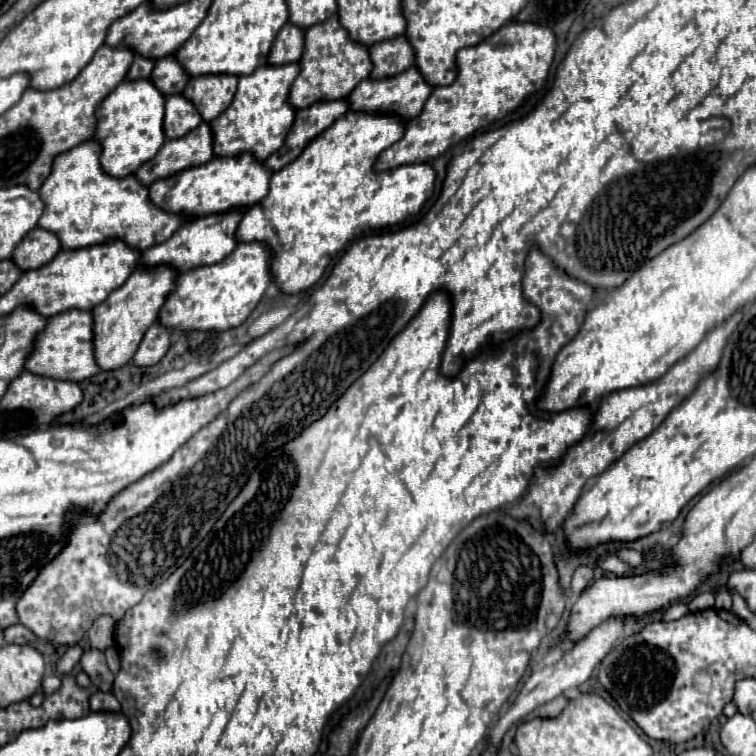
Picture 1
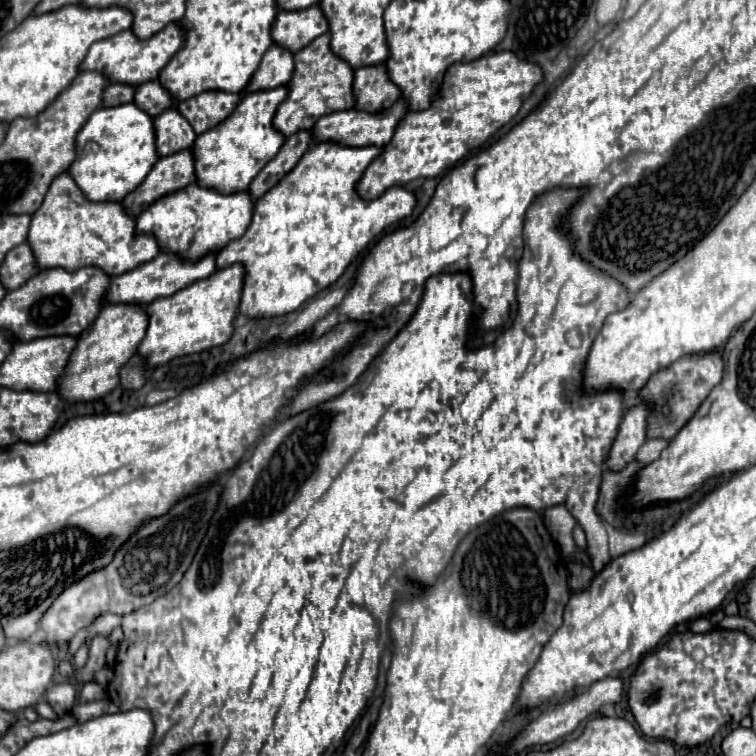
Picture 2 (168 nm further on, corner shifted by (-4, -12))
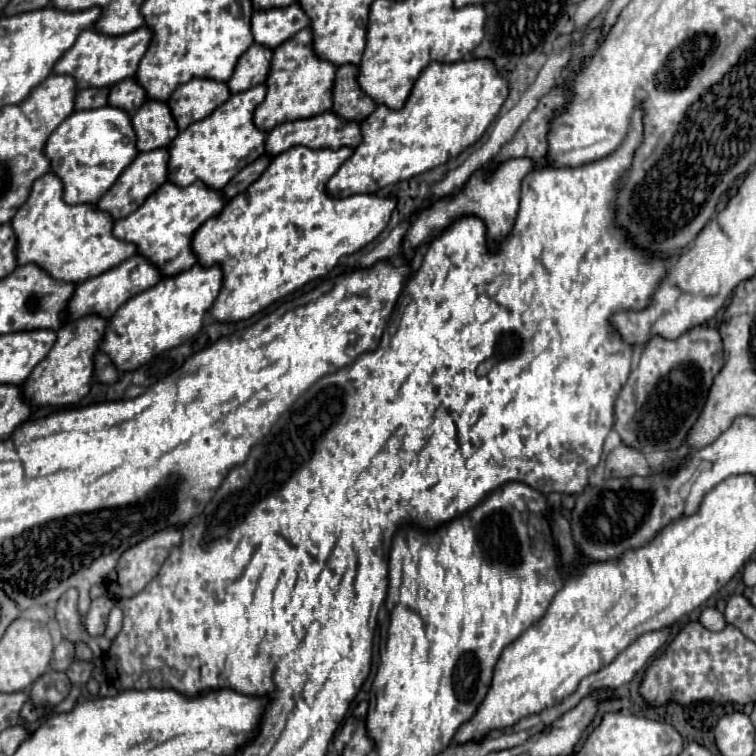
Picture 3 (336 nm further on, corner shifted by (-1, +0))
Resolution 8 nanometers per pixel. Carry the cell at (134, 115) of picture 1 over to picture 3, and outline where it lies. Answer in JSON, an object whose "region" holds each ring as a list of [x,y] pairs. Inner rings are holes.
{"region":[[[113,106],[77,110],[49,136],[43,152],[51,162],[51,172],[63,182],[63,200],[67,204],[95,204],[137,156],[131,118]]]}

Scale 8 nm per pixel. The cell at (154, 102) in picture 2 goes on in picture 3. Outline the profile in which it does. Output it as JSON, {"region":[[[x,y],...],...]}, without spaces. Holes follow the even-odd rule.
{"region":[[[127,78],[111,86],[107,100],[109,104],[113,104],[113,108],[125,108],[125,112],[133,116],[133,112],[137,112],[137,108],[147,100],[147,96],[145,96],[145,90],[135,82],[135,78]]]}

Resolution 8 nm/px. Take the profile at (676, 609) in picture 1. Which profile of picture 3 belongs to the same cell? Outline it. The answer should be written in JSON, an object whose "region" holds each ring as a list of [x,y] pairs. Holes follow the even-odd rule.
{"region":[[[705,608],[705,610],[701,612],[699,622],[701,622],[705,628],[713,630],[713,632],[719,632],[719,630],[723,630],[723,628],[727,626],[725,616],[723,616],[717,608]]]}

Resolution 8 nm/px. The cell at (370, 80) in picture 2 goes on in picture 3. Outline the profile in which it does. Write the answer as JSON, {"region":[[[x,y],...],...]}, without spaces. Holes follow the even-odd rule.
{"region":[[[353,64],[339,66],[337,72],[335,72],[333,108],[331,108],[331,112],[337,114],[343,120],[361,122],[375,108],[377,108],[375,102],[359,90],[357,66],[353,66]]]}

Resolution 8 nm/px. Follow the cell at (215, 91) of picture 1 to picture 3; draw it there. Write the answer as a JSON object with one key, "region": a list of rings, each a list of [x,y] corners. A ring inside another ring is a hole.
{"region":[[[195,78],[187,84],[181,84],[173,96],[167,100],[171,114],[179,130],[185,130],[189,124],[203,120],[215,108],[219,108],[229,98],[229,88],[225,82]]]}

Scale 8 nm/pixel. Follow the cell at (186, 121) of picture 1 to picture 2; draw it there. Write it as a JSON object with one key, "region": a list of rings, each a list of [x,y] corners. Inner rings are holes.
{"region":[[[176,108],[156,116],[156,144],[160,144],[160,156],[190,148],[194,140],[194,128],[188,124],[188,120],[184,120],[184,116],[180,116],[180,112],[176,112]]]}

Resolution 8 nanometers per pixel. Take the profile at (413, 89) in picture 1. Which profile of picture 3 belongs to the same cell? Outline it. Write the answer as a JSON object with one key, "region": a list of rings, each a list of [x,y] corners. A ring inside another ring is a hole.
{"region":[[[323,112],[319,116],[313,118],[305,118],[305,120],[295,120],[295,122],[285,122],[279,124],[277,128],[273,128],[267,134],[265,140],[265,154],[269,158],[275,158],[277,154],[283,154],[289,148],[295,146],[307,146],[307,148],[331,148],[331,150],[339,150],[343,146],[347,148],[357,148],[357,144],[361,142],[361,130],[359,130],[359,122],[345,122],[339,116],[335,116],[333,112]]]}

